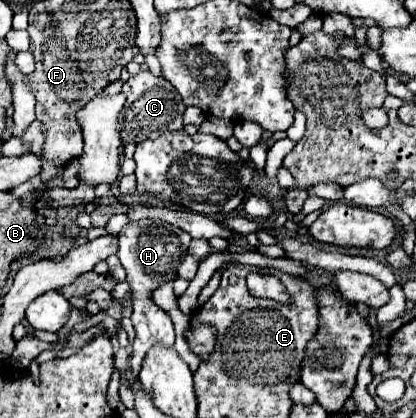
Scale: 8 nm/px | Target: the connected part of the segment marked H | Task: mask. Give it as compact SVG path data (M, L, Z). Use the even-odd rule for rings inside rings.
M142 219L138 223L128 223L118 233L118 237L120 237L118 259L120 259L122 267L126 269L126 281L132 289L132 309L134 311L132 311L130 319L136 329L136 339L132 343L132 355L130 355L130 373L138 375L146 351L156 341L160 341L164 345L174 343L174 325L170 321L170 315L168 315L168 311L164 311L162 307L158 307L152 301L152 291L158 289L160 285L176 279L176 271L188 255L188 243L192 237L186 231L182 231L170 223L150 221L150 219ZM154 231L168 231L168 233L154 233Z

